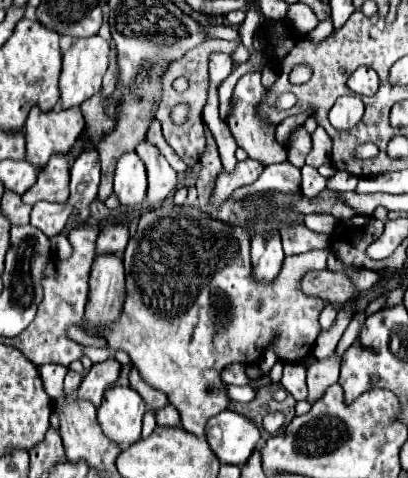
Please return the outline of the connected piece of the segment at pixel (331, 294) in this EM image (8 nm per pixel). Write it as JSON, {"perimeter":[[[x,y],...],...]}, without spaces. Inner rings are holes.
{"perimeter":[[[309,272],[301,278],[301,290],[307,296],[317,296],[325,302],[347,302],[355,296],[355,288],[343,272]]]}

